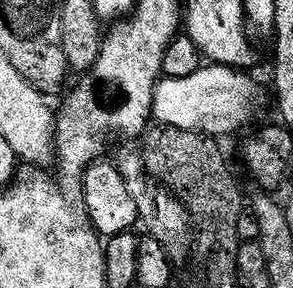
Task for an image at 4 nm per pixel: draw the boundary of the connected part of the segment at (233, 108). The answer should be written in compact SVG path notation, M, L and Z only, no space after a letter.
M202 65L186 77L164 77L152 91L152 119L180 129L203 131L222 137L236 131L248 119L256 91L243 70L223 65Z

